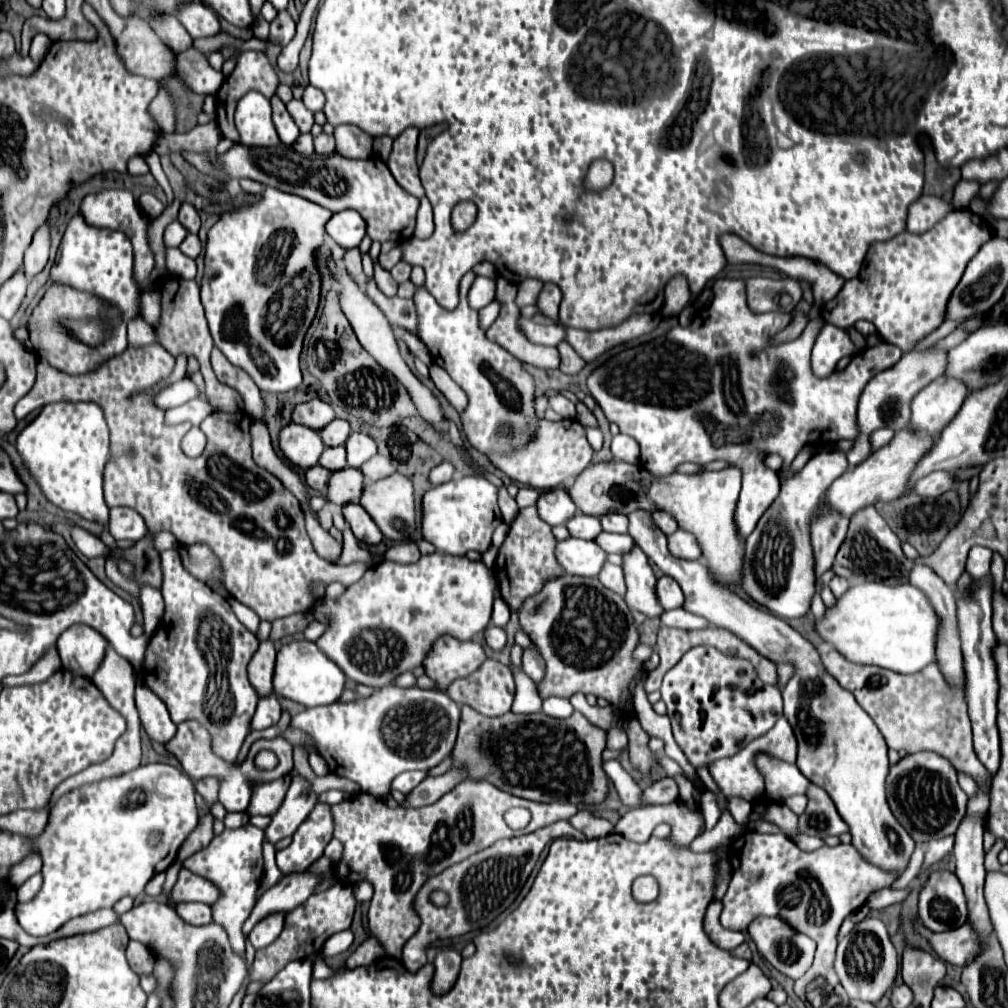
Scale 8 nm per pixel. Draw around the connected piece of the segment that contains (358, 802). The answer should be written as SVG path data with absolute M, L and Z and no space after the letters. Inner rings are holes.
M461 781L457 787L453 787L449 793L445 793L437 803L429 805L429 807L419 807L419 809L389 809L383 799L361 793L355 795L351 799L345 799L337 805L331 805L331 813L333 813L333 821L335 821L335 831L333 837L341 841L343 845L343 855L339 859L339 863L335 865L335 873L339 881L347 881L349 885L359 883L359 881L369 881L375 887L375 897L371 899L371 907L369 907L369 931L371 935L375 935L375 939L379 941L379 945L385 949L385 953L389 957L399 959L401 957L401 949L405 945L405 941L409 937L413 937L417 933L417 929L421 927L421 917L417 915L417 911L413 909L413 901L417 891L421 889L421 885L429 879L435 877L439 873L443 873L443 869L461 863L463 859L475 855L477 851L483 851L487 847L491 847L495 841L511 837L511 835L521 835L521 833L531 833L535 829L547 827L555 821L561 819L571 819L577 813L577 805L573 803L537 803L537 801L527 801L515 795L509 795L497 787L493 787L487 781ZM511 807L527 807L531 811L531 821L525 829L513 831L511 827L507 827L503 815L507 813L507 809ZM343 865L355 873L357 877L343 877Z

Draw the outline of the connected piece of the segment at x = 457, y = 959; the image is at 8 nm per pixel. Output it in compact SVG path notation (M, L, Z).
M445 949L445 951L439 951L435 955L435 977L431 981L431 991L435 995L445 995L457 975L459 975L459 967L461 967L461 953L455 951L455 949Z

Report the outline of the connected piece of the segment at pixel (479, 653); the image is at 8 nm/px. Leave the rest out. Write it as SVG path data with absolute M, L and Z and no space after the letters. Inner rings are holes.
M443 635L435 641L423 667L425 675L429 675L441 691L445 691L449 683L471 675L485 659L485 651L477 641L455 641L453 637Z

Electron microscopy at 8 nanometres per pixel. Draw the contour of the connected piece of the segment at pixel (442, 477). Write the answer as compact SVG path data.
M443 461L441 465L437 465L437 467L429 473L429 481L431 481L433 485L441 485L441 483L453 479L453 475L455 475L455 467L453 467L449 461Z

